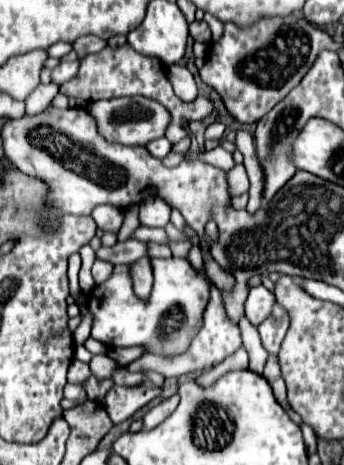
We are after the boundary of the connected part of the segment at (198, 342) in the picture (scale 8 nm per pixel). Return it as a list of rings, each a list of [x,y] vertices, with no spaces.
[[[208,280],[208,282],[210,282],[210,288],[212,288],[210,302],[208,302],[208,306],[204,310],[202,326],[200,326],[198,334],[192,338],[188,350],[182,352],[182,354],[178,354],[178,356],[174,356],[174,354],[170,354],[170,356],[164,356],[164,354],[144,354],[142,358],[138,358],[138,360],[134,360],[134,362],[128,364],[130,372],[140,372],[142,368],[146,368],[146,370],[160,372],[166,378],[170,378],[170,376],[182,376],[182,374],[188,374],[188,372],[200,372],[204,368],[216,366],[218,362],[222,362],[226,356],[230,356],[232,352],[236,352],[242,346],[240,328],[236,324],[232,324],[232,320],[228,320],[226,314],[224,314],[220,290],[212,284],[212,280]]]

